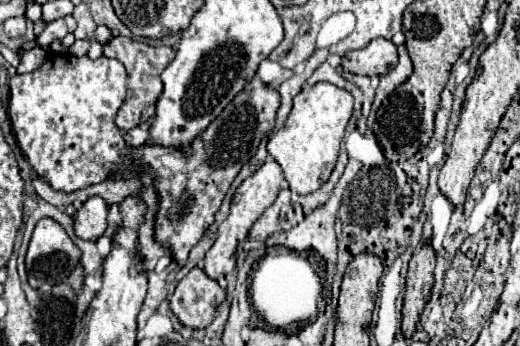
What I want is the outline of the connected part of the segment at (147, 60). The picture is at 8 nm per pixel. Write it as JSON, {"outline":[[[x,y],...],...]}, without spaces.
{"outline":[[[114,36],[110,42],[104,44],[104,56],[120,60],[126,66],[126,74],[128,74],[128,96],[116,114],[116,126],[120,130],[130,130],[134,126],[148,122],[154,116],[156,100],[162,94],[160,72],[172,62],[174,50],[170,46],[150,46],[134,38]]]}

